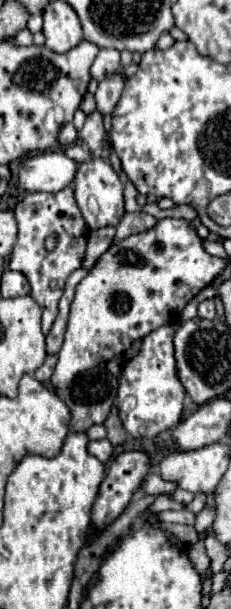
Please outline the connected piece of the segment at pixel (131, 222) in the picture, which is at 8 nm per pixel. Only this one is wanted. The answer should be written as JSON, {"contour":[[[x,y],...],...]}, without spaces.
{"contour":[[[146,212],[124,214],[122,222],[118,224],[118,232],[116,232],[114,242],[124,240],[126,236],[130,236],[130,234],[134,234],[134,232],[146,232],[146,230],[150,230],[154,224],[156,224],[156,218],[150,216],[150,214],[146,214]]]}

